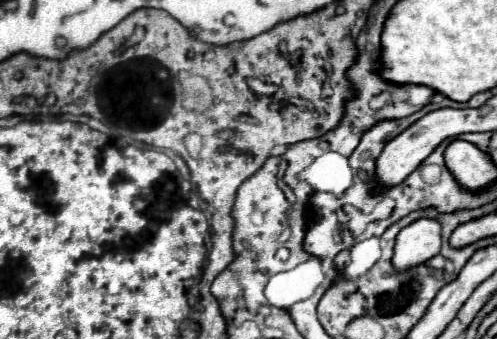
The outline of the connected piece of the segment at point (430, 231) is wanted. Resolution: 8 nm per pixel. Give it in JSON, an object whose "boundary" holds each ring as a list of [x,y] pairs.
{"boundary":[[[416,220],[396,236],[392,266],[396,270],[420,266],[440,252],[440,242],[440,224],[436,220]]]}

